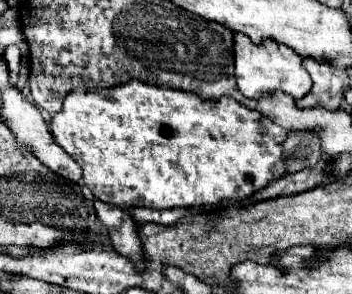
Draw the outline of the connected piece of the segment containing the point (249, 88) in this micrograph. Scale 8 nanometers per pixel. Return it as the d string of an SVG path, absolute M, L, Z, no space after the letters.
M234 33L233 57L235 57L237 87L249 99L263 97L271 91L283 91L283 93L291 95L293 99L301 99L311 89L311 77L303 69L301 57L279 41L265 39L259 45L255 45L246 35Z

